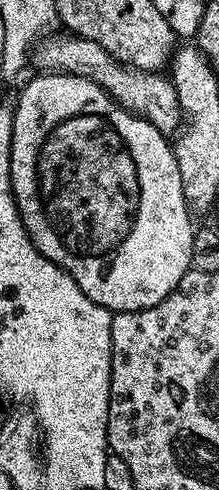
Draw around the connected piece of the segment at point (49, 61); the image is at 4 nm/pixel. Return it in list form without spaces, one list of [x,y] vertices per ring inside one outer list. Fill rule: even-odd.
[[[62,34],[51,40],[44,39],[34,49],[33,57],[40,64],[40,69],[48,72],[64,72],[70,76],[89,78],[101,90],[105,90],[114,98],[117,105],[124,111],[142,117],[166,136],[174,135],[183,124],[184,114],[177,98],[176,88],[170,79],[159,72],[144,72],[141,68],[133,68],[123,64],[105,50],[105,46],[97,46],[97,42],[84,40],[74,34]]]

